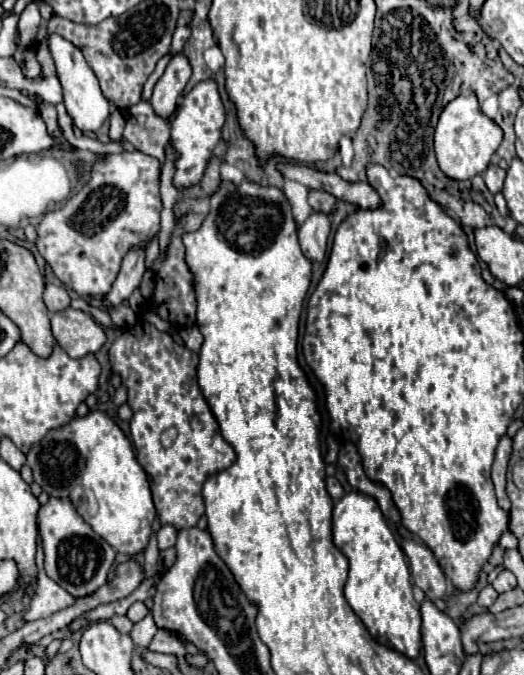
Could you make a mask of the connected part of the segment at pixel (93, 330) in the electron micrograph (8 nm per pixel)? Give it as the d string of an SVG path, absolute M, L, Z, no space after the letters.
M67 307L51 315L51 329L55 341L69 357L79 359L87 353L97 353L105 343L105 331L89 313Z

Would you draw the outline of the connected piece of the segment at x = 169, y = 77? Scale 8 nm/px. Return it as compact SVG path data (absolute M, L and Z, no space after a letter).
M183 53L175 55L169 61L163 77L157 81L157 85L153 89L151 105L157 115L161 115L165 119L173 113L173 109L177 107L177 99L183 93L189 77L191 77L191 65L189 65L187 57Z

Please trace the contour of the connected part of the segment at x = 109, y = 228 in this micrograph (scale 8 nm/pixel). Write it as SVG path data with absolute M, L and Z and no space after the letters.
M141 151L107 155L105 161L97 161L93 165L91 181L79 193L75 193L61 209L43 215L41 223L37 225L37 249L51 271L61 279L61 283L71 287L81 297L103 297L111 289L123 257L135 247L147 249L155 237L155 231L159 231L159 217L163 209L159 197L159 177L161 163L151 155L145 155Z

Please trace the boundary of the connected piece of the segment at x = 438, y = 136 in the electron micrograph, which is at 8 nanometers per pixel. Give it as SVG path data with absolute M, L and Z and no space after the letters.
M469 93L459 95L445 105L445 109L439 115L433 141L435 141L435 155L443 173L449 175L451 179L471 179L487 169L491 155L501 145L501 139L503 139L501 127L481 113L475 93Z

